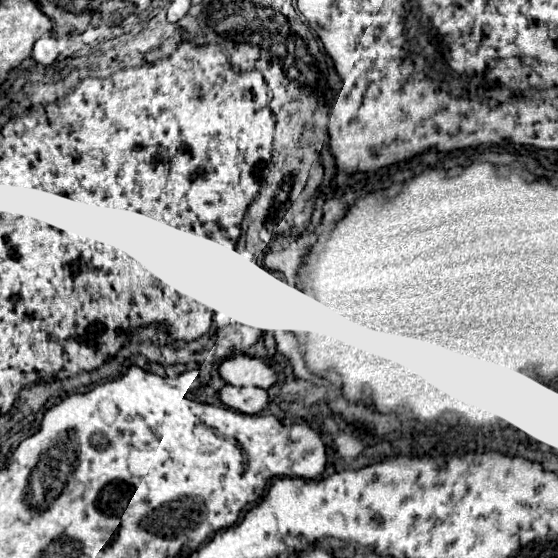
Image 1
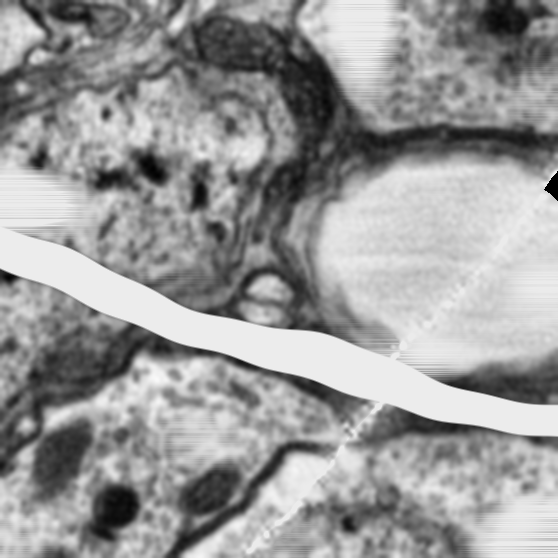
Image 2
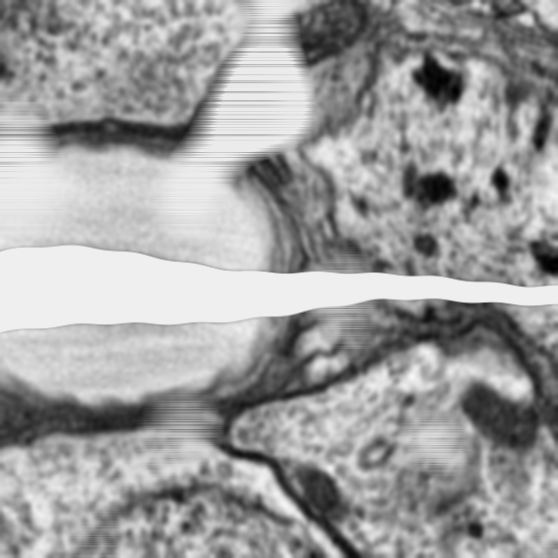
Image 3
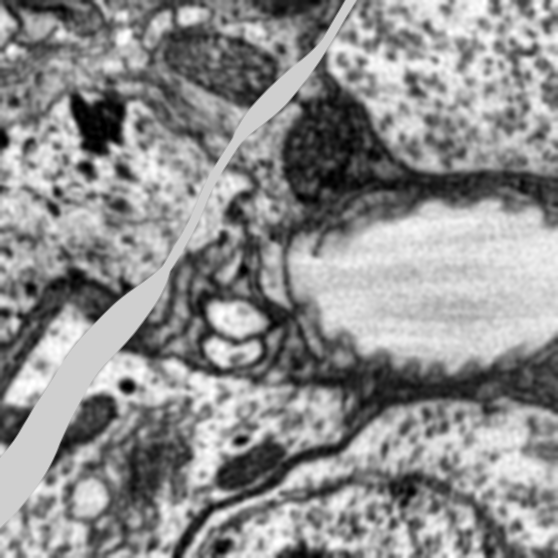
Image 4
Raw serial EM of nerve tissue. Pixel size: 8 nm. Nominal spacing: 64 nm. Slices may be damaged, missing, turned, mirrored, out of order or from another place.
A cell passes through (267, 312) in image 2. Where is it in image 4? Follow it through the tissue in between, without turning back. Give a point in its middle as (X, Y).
(246, 354)

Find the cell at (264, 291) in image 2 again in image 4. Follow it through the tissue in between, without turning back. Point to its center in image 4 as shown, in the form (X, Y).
(238, 318)

